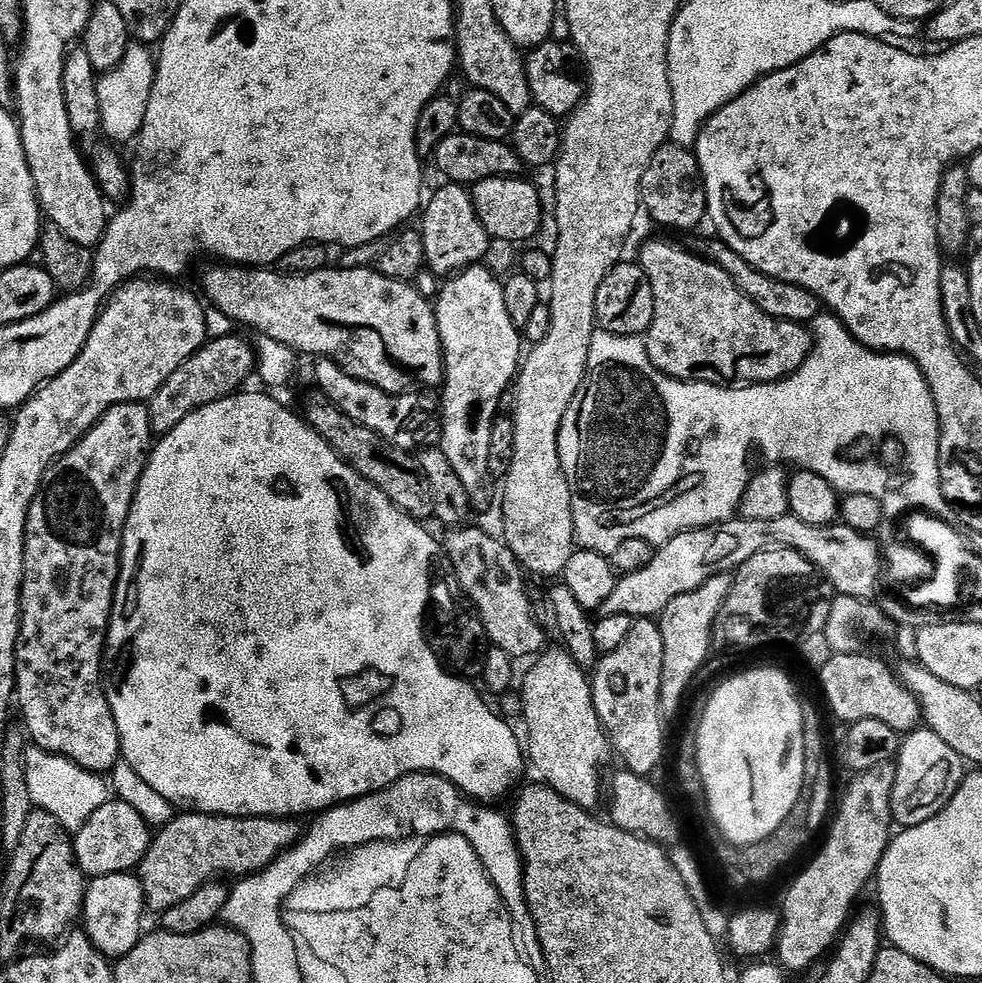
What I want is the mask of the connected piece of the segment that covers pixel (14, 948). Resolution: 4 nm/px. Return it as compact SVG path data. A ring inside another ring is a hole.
M33 810L22 838L24 848L44 848L44 856L40 856L40 864L36 864L36 876L32 876L32 884L24 888L24 896L18 906L18 918L14 918L7 929L8 949L3 955L8 958L15 957L27 940L59 941L67 937L73 927L71 924L75 920L77 923L84 911L86 877L76 865L76 849L70 833L49 812Z

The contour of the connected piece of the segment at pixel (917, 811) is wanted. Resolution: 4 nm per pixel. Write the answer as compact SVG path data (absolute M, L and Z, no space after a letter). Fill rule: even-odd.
M927 728L915 729L901 741L895 765L891 812L893 821L904 828L921 825L940 812L960 788L966 775L965 761L938 734Z

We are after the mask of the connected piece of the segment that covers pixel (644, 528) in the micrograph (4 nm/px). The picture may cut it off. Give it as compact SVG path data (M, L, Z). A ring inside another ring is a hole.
M821 314L816 316L810 325L813 345L812 353L806 362L793 376L785 376L782 380L775 380L769 384L749 384L747 386L721 386L703 382L689 382L676 380L660 372L650 362L648 345L639 336L619 336L613 332L597 330L592 335L588 369L584 375L582 386L570 402L566 414L562 418L560 427L560 461L562 470L566 474L566 482L570 482L572 495L572 517L576 531L575 543L581 549L590 552L610 554L626 542L626 538L642 538L654 546L670 542L678 534L688 532L691 528L709 528L712 524L721 524L733 519L737 515L744 491L754 475L754 468L748 465L748 455L752 448L757 448L768 459L772 466L796 464L797 469L813 472L822 478L840 494L870 494L870 498L879 500L883 511L883 522L876 533L877 541L882 551L881 581L892 586L908 586L929 579L933 574L934 563L926 552L914 547L907 541L902 542L896 532L896 523L901 523L902 512L912 515L937 516L946 523L955 525L958 517L956 509L949 504L948 499L940 489L940 419L938 410L934 406L934 398L922 370L908 356L901 356L890 352L877 352L874 348L867 348L850 334L850 330L837 316Z

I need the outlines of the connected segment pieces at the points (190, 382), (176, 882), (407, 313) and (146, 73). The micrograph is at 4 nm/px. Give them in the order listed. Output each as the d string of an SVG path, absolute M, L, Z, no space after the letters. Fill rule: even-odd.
M220 336L209 339L147 401L150 414L150 426L157 437L170 434L178 422L182 422L198 408L225 400L227 396L239 393L245 387L248 375L253 375L256 366L256 350L251 343L247 344L240 336Z
M185 811L177 814L165 828L153 835L152 845L146 850L138 869L144 903L149 913L162 914L170 906L178 906L204 884L215 881L225 872L231 878L253 876L270 867L280 855L299 844L302 839L301 821L296 818L270 816L208 816L205 812Z
M220 262L215 265L217 268L208 268L204 272L204 292L208 295L207 303L217 308L224 316L229 316L236 324L245 324L248 328L257 328L257 333L266 338L274 338L274 342L282 342L290 346L298 354L304 352L311 358L323 358L332 360L346 374L358 378L364 382L370 382L390 394L402 394L403 392L414 392L417 390L436 390L444 383L444 347L438 334L438 322L436 321L436 309L431 299L427 300L418 289L406 280L395 280L386 278L382 273L376 271L375 267L370 268L342 268L339 266L329 266L318 270L314 274L305 276L287 276L267 267L260 266L229 266L227 263Z
M139 42L133 43L126 50L126 56L114 70L103 73L96 81L98 106L102 110L100 127L103 135L112 140L135 141L140 134L140 127L146 118L146 106L150 106L150 94L156 81L156 60L151 47Z

